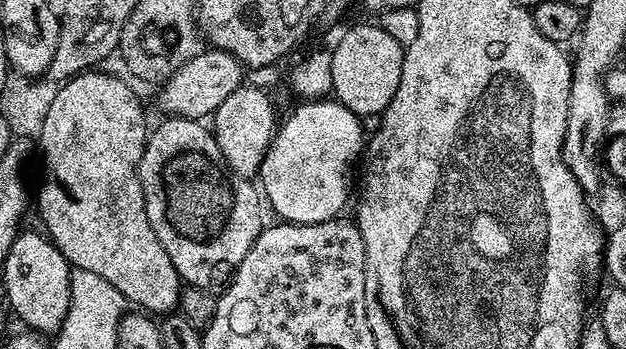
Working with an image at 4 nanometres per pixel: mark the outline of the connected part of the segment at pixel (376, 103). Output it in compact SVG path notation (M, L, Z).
M372 22L346 29L337 38L336 45L331 45L330 51L331 95L336 101L361 118L376 118L383 114L398 90L398 82L402 82L405 45L398 43L391 34L386 34L379 23Z

